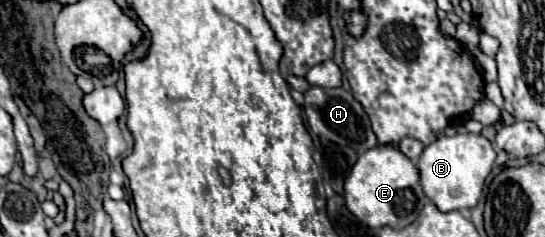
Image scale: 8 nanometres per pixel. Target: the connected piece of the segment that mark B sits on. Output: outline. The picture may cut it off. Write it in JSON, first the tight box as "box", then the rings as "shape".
{"box":[416,134,496,212],"shape":[[[456,134],[440,136],[436,142],[428,144],[416,164],[420,172],[420,186],[424,194],[436,204],[440,212],[474,208],[482,196],[486,176],[496,160],[494,146],[480,134]]]}

